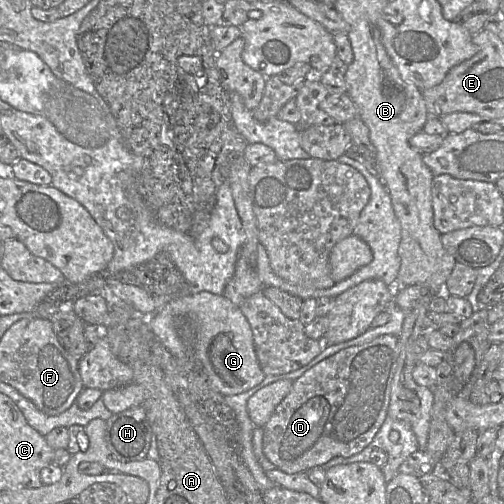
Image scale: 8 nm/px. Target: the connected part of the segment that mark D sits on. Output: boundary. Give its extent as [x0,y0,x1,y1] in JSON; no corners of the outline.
[263,334,399,474]

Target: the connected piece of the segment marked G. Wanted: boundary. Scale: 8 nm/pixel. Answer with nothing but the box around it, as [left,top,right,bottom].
[147,292,266,396]

